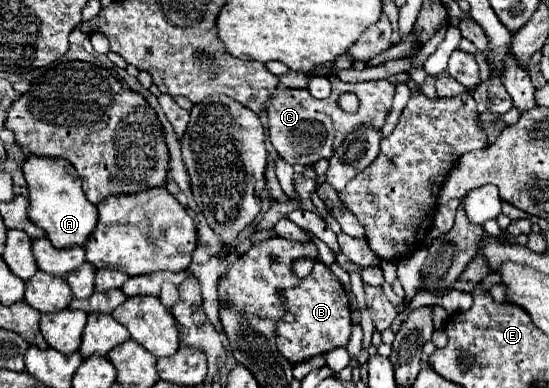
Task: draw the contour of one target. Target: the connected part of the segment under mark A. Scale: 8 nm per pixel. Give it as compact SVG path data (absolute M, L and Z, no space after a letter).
M29 157L23 163L23 173L29 187L29 217L35 221L37 227L41 227L49 241L63 249L79 245L83 247L85 241L91 237L91 233L97 227L97 205L91 205L91 201L83 195L83 187L79 183L79 175L71 163L65 159L55 157Z

